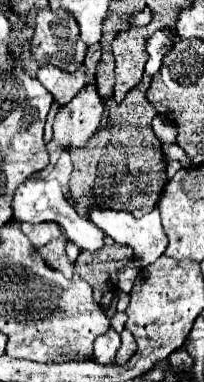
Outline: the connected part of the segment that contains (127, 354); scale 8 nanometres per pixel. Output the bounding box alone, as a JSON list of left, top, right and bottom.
[114,331,136,365]

